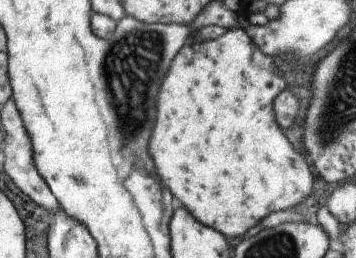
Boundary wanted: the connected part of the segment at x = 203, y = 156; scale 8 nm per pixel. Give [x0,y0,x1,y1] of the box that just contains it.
[149,28,314,238]

